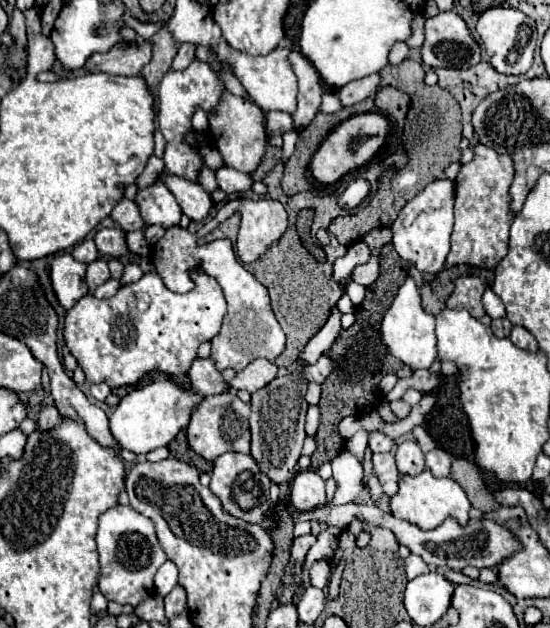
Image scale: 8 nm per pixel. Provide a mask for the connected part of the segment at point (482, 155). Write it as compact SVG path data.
M482 143L474 145L474 159L460 167L454 181L454 231L452 249L446 257L446 267L474 265L494 269L508 251L508 233L514 215L508 209L508 189L514 177L514 163L510 155L500 155Z

